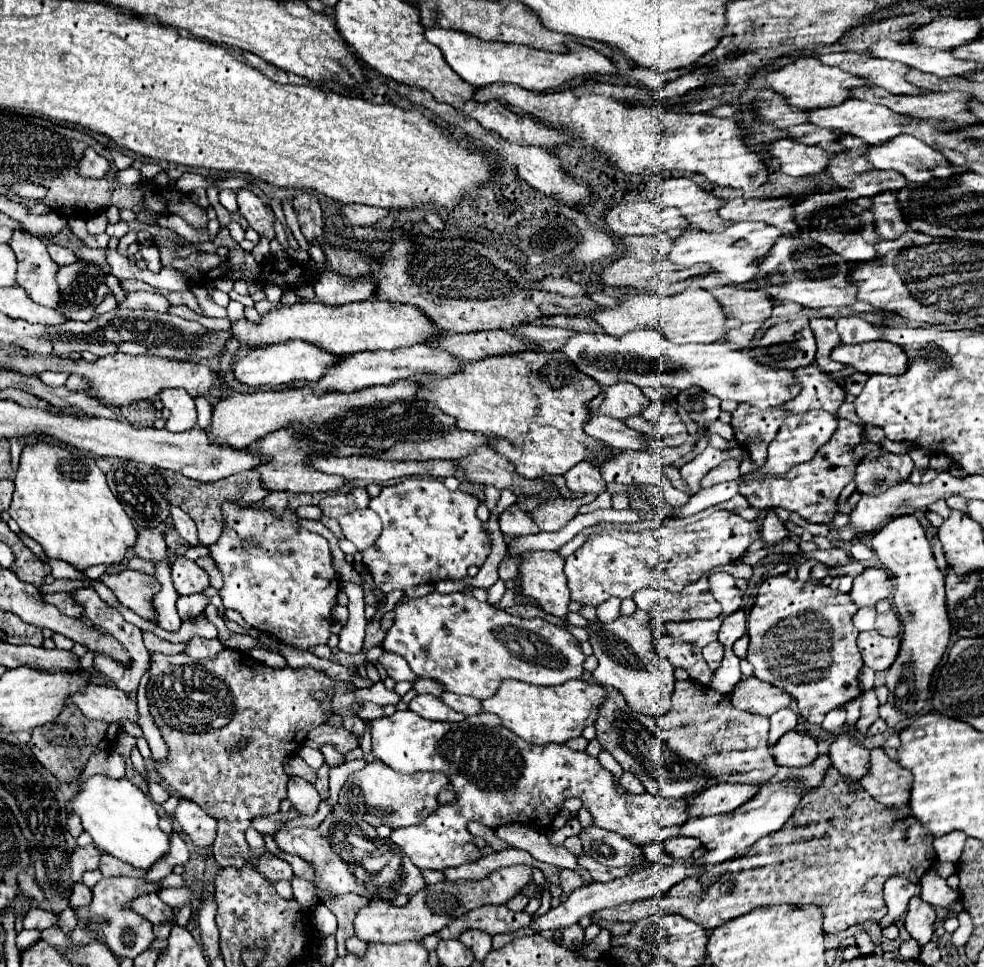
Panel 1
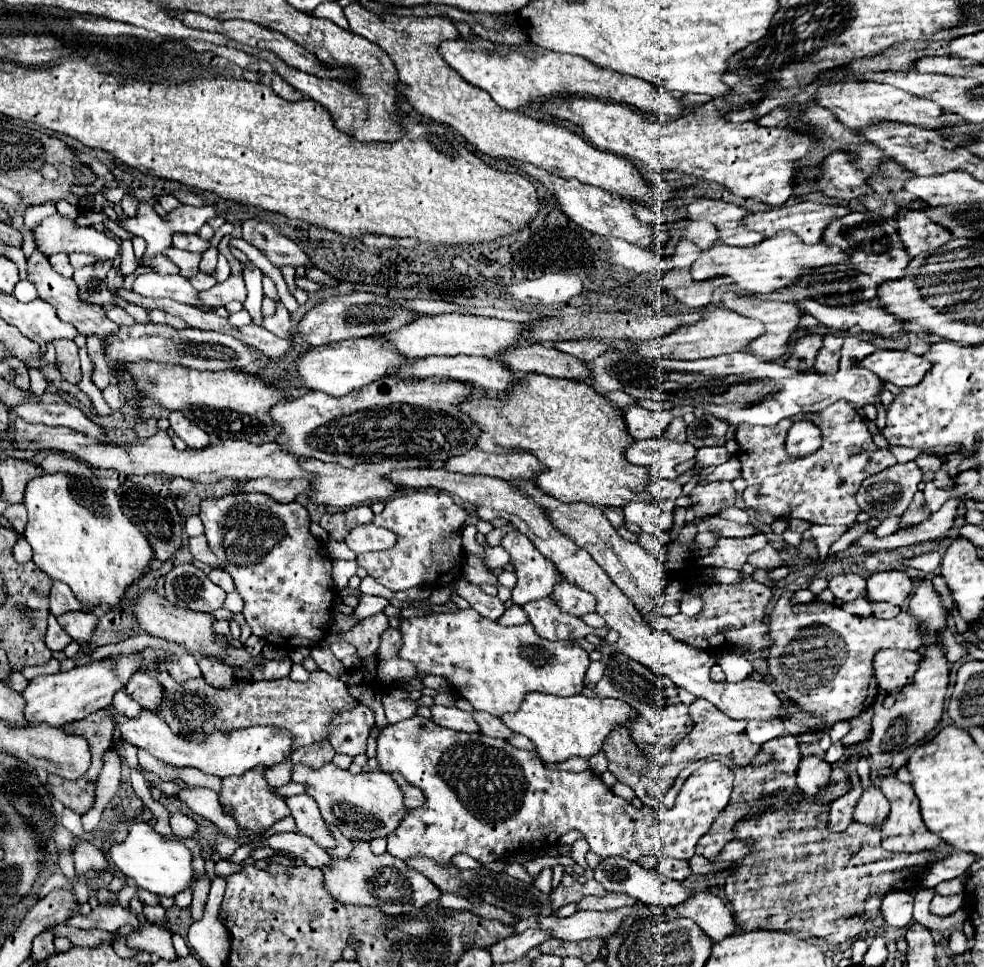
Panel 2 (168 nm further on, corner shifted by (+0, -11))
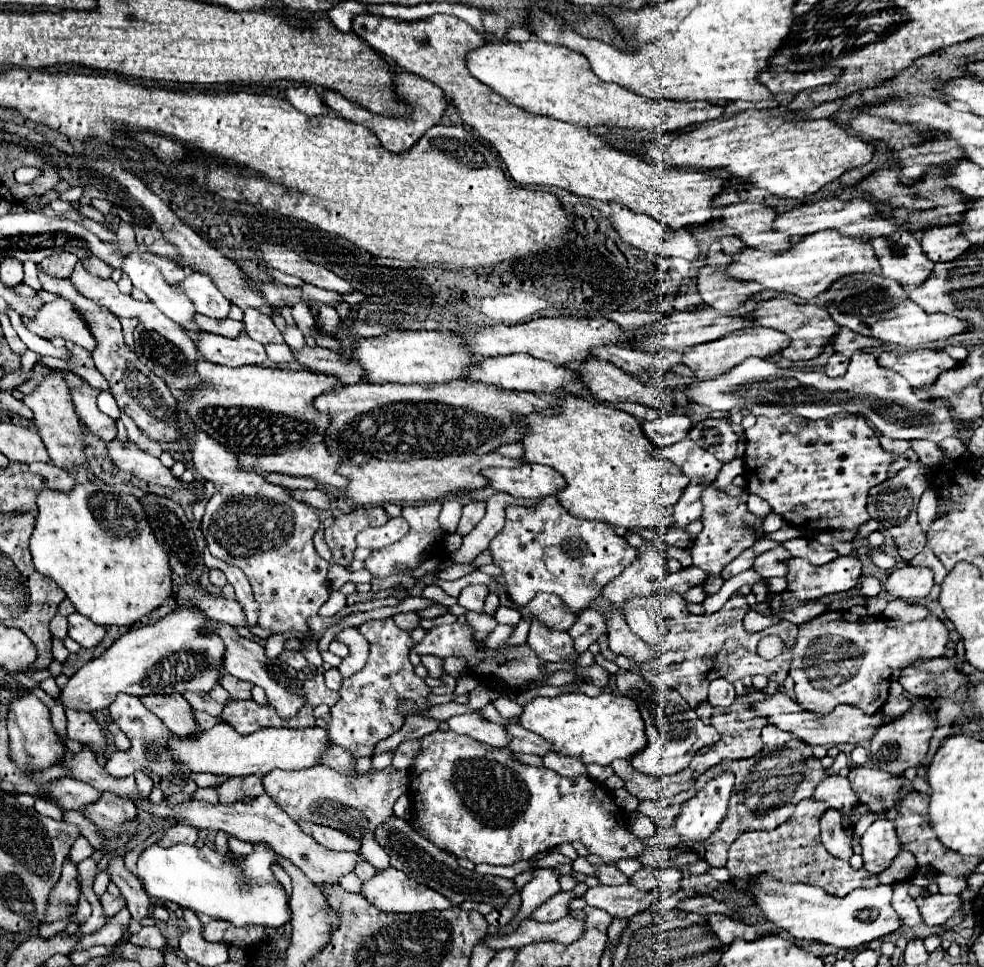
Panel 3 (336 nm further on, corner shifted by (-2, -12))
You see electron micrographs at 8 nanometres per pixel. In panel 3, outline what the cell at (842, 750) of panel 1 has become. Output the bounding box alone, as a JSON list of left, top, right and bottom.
[861,817,901,873]

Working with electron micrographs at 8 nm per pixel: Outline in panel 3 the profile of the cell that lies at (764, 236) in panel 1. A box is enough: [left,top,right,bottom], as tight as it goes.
[727,231,879,299]

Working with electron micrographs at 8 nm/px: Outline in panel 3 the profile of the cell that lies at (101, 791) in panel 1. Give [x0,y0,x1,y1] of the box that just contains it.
[137,843,291,927]

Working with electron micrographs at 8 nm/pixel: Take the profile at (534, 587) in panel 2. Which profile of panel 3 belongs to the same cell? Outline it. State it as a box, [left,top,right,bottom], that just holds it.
[489,495,637,611]

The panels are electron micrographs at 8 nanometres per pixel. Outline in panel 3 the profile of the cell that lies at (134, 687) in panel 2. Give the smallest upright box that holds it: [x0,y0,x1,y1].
[141,695,197,737]

